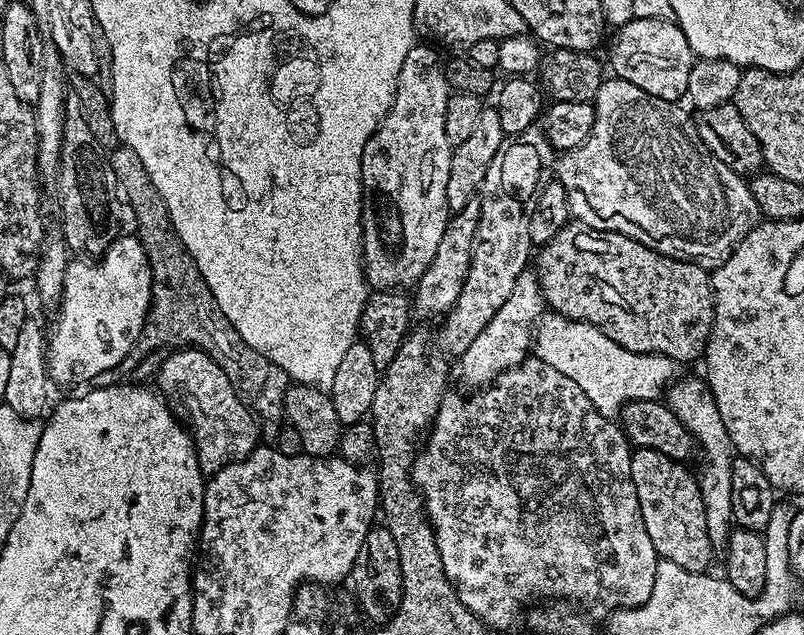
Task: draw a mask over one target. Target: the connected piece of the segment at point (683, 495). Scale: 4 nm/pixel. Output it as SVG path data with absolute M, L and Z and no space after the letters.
M636 448L630 462L630 478L638 494L642 522L657 557L682 566L682 570L704 572L714 549L706 530L706 506L702 502L699 479L679 460L671 460L658 450Z

